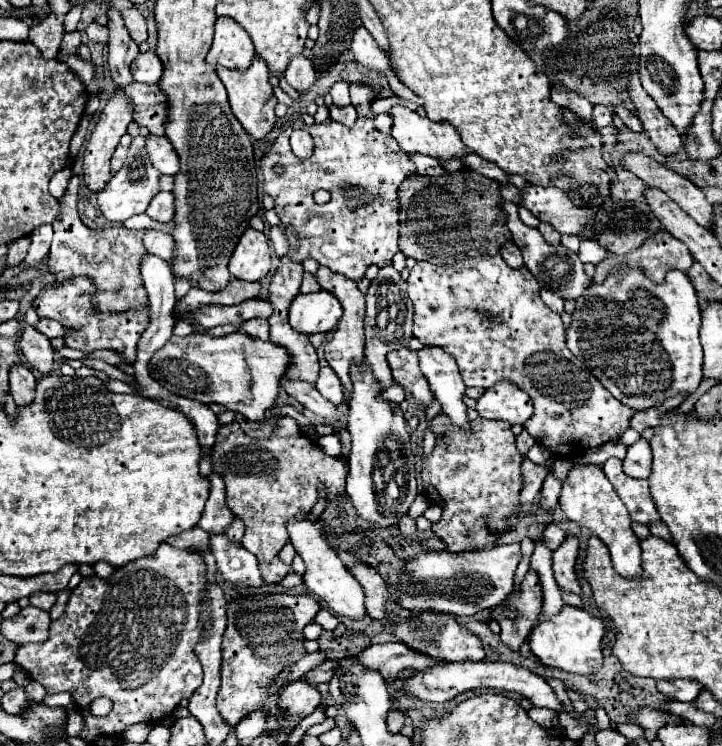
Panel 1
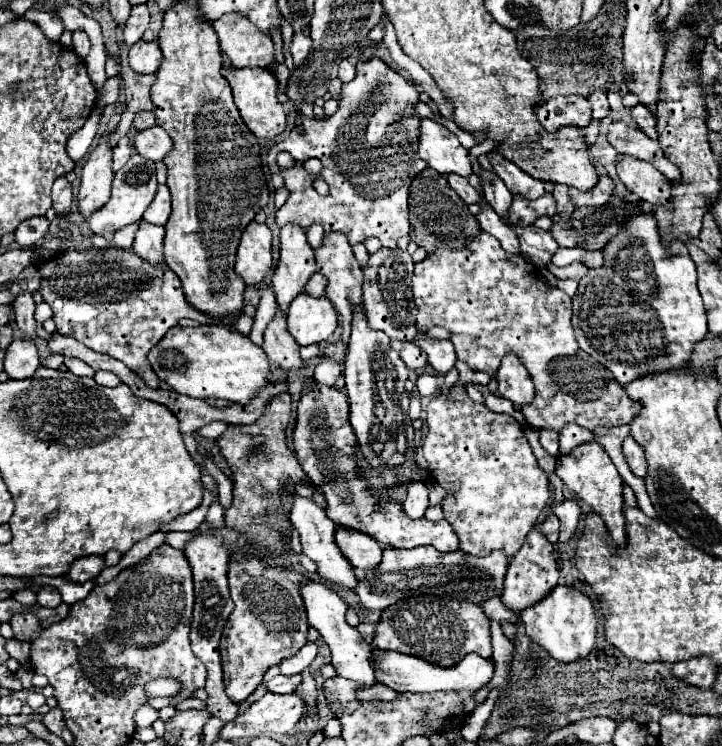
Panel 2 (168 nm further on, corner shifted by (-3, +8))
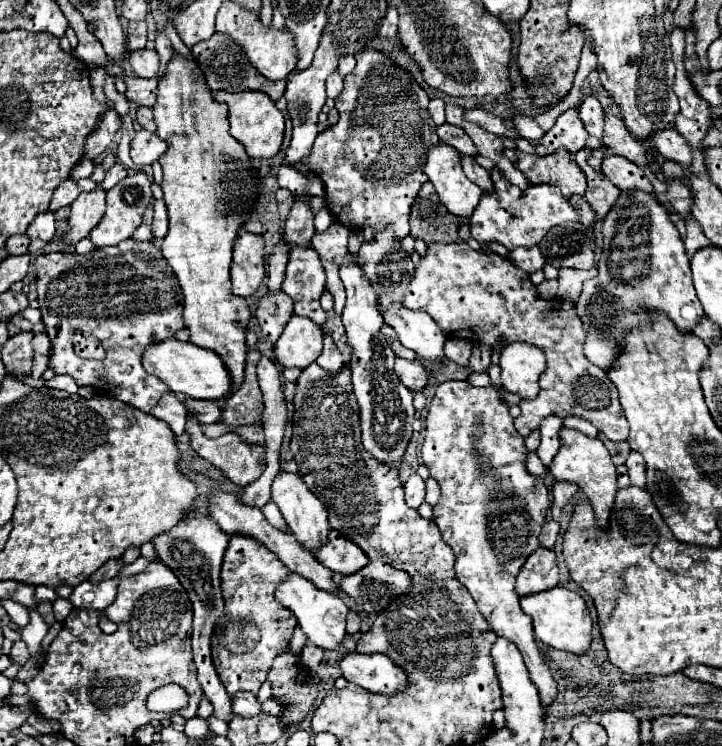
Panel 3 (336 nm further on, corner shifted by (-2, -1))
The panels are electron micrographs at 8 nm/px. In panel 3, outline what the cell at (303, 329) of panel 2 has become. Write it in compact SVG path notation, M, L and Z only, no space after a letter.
M295 315L283 329L281 337L275 343L275 359L283 367L305 369L313 363L323 349L323 327L311 321L309 317Z

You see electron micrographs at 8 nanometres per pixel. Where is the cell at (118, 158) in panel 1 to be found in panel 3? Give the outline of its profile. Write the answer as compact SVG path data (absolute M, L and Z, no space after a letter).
M115 163L109 171L107 171L107 175L105 175L105 179L103 179L103 183L101 183L101 189L111 189L111 187L115 187L121 179L125 179L127 177L127 169L121 165L121 163Z

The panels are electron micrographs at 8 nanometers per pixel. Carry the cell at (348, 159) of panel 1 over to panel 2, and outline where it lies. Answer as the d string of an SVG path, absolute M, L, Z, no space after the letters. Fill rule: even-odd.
M370 58L356 64L356 78L342 84L338 98L338 112L330 118L306 118L302 116L304 134L296 128L290 136L274 144L268 154L272 172L284 176L284 186L290 190L286 204L276 212L278 226L300 224L308 228L314 222L322 222L324 230L344 232L350 244L364 242L376 236L382 246L396 248L400 236L410 232L408 226L408 190L424 168L426 162L418 158L418 122L422 118L414 112L418 100L418 88L394 72L380 58ZM280 152L288 152L294 166L282 170L276 162ZM318 158L322 172L318 174L330 186L328 196L320 196L314 188L314 176L304 170L304 162Z

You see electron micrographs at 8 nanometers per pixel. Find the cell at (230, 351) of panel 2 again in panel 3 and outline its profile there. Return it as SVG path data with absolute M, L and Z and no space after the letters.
M165 339L161 343L149 345L143 357L143 367L147 373L159 377L173 393L183 393L193 399L225 401L233 389L231 373L215 351L197 347L193 343L181 343L177 339Z

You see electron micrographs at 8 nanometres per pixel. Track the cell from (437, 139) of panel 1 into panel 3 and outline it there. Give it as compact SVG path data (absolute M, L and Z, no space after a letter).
M437 143L427 153L425 175L433 183L441 203L459 217L471 217L483 191L465 177L461 155L455 147Z

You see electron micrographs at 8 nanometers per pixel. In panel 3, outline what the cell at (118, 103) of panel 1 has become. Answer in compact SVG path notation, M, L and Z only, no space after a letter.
M97 185L89 193L83 191L71 203L69 225L67 225L63 239L69 243L77 243L79 239L91 233L91 229L101 221L103 215L105 215L105 191L101 189L101 185Z

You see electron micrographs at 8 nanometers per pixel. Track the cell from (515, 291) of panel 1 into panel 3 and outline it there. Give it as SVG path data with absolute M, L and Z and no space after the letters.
M461 239L455 241L453 245L427 245L427 255L421 257L419 265L415 265L415 277L405 291L403 303L407 309L429 313L447 337L461 337L471 343L485 343L491 349L505 347L509 343L519 341L519 343L535 345L543 351L547 359L547 367L539 379L541 391L535 397L535 401L525 401L523 405L519 403L521 415L515 419L515 427L523 437L539 429L541 421L549 415L557 415L561 419L569 415L577 415L593 423L611 441L627 439L629 425L625 421L625 415L621 413L621 403L619 403L615 385L609 381L603 369L589 363L583 355L585 331L581 327L581 319L577 317L575 305L563 299L541 299L537 295L537 287L529 279L529 273L513 265L509 259L501 257L499 253L475 251Z

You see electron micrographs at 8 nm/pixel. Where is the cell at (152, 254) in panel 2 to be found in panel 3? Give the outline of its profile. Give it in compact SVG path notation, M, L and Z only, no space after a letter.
M149 207L149 211L145 211L143 223L137 227L137 231L133 233L131 239L135 239L135 241L149 241L153 245L159 245L159 239L155 239L153 233L151 233L151 219L153 219L153 209Z

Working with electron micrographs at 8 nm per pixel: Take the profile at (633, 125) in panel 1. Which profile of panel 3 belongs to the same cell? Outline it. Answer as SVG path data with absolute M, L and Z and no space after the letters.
M657 129L655 133L651 133L651 143L657 149L657 153L663 155L665 159L673 159L677 163L691 161L689 147L687 147L685 139L681 139L675 129Z

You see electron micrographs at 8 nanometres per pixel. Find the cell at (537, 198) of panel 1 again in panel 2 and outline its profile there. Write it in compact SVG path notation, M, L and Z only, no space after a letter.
M490 152L488 160L494 168L494 172L504 180L504 184L510 188L510 192L516 192L520 196L526 196L528 200L536 200L542 194L548 194L554 190L552 182L542 182L532 176L528 176L524 170L520 170L516 164L506 160L498 152Z

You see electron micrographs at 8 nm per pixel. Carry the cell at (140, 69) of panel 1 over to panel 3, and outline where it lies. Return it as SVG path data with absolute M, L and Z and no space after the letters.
M149 49L131 51L129 63L131 63L131 69L135 71L137 77L151 79L151 77L157 77L157 73L159 73L159 57L157 57L157 51L149 51Z

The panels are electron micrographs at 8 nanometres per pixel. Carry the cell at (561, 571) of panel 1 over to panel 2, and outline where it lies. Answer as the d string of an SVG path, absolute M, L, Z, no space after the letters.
M564 498L554 508L554 514L560 518L560 540L556 546L562 546L576 532L576 526L580 522L580 506L576 504L574 498Z

